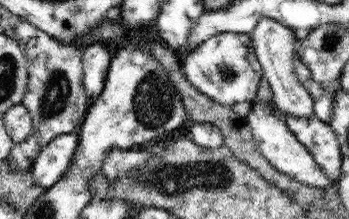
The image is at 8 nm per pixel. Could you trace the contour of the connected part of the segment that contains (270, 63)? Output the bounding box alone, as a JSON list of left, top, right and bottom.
[248,18,314,117]

